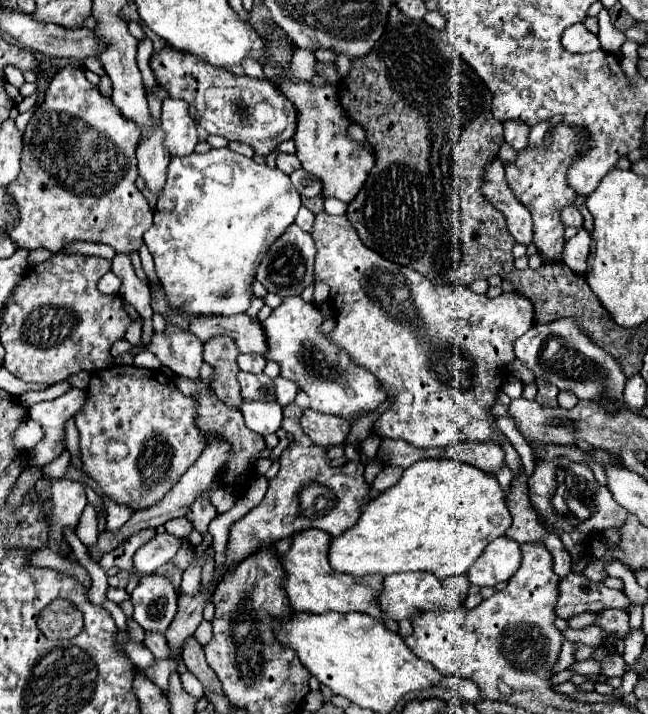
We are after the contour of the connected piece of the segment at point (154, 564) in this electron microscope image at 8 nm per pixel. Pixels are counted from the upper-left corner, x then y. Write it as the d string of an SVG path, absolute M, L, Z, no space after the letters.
M169 533L155 535L155 539L151 539L141 549L137 549L137 553L133 557L137 573L141 573L141 575L155 573L161 565L169 563L175 557L179 547L181 547L179 537L169 535Z

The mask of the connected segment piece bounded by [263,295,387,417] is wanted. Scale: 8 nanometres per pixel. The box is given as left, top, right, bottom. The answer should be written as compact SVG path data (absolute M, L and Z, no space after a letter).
M299 295L283 299L263 323L269 343L269 353L265 357L277 361L281 365L281 377L295 381L299 389L311 397L311 409L315 411L353 417L359 411L377 409L387 399L383 387L367 369L357 367L343 351L333 347L325 335L319 333L321 323L319 309L303 301Z

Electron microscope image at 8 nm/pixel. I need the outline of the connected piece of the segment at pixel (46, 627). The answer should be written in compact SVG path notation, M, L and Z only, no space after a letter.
M55 599L41 611L37 625L45 637L69 641L83 631L83 613L69 599Z

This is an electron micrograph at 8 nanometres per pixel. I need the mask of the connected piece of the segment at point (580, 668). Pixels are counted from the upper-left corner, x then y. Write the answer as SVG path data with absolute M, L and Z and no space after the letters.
M577 661L577 663L573 663L571 665L571 669L575 671L575 673L579 673L579 675L599 675L601 673L601 661Z

